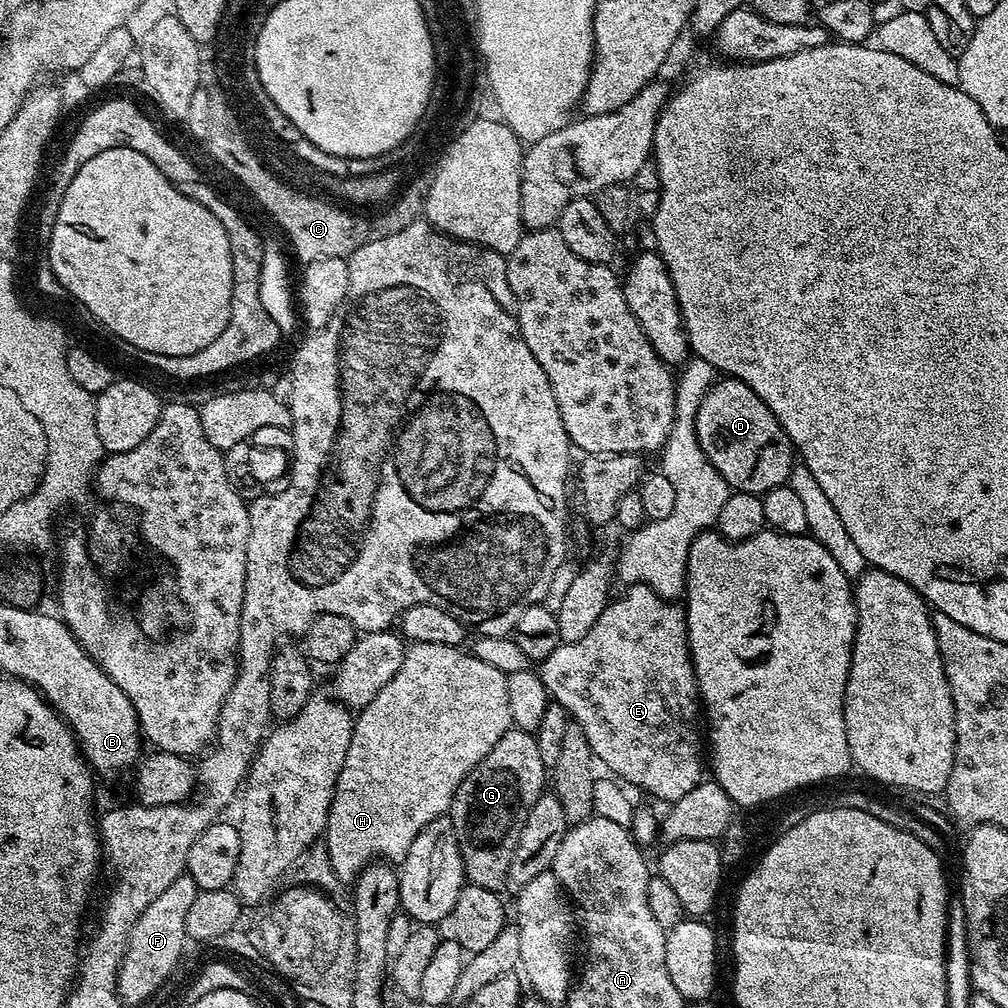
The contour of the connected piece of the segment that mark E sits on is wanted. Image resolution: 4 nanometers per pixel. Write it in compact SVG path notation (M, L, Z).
M629 584L623 589L624 596L609 599L601 616L594 626L590 627L590 632L578 642L563 641L545 660L539 661L538 675L540 681L546 686L549 697L555 703L562 705L568 711L569 717L582 726L582 734L586 734L586 742L590 742L590 750L597 761L600 760L609 768L613 777L619 778L625 785L633 784L636 788L641 788L644 792L649 792L652 796L657 796L660 800L671 802L684 795L690 794L694 786L702 782L700 776L706 772L706 756L700 753L700 740L702 744L702 701L700 698L700 688L696 685L696 671L692 665L692 652L688 648L688 617L683 607L679 608L679 603L665 600L659 596L650 586L645 584Z

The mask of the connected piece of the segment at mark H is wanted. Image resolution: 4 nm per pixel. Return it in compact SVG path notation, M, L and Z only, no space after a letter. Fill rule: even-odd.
M430 642L412 644L404 653L404 661L402 666L398 666L398 674L394 674L394 678L390 678L390 682L386 682L386 686L382 686L382 690L378 690L378 694L368 705L359 709L352 726L350 750L346 750L346 762L342 762L338 782L332 792L326 843L332 868L341 884L351 885L367 864L379 861L381 858L388 862L403 861L414 838L418 838L418 834L426 825L441 819L451 809L452 799L458 786L462 786L462 782L470 774L470 770L474 770L474 766L478 766L478 762L482 762L482 758L486 758L486 754L490 754L490 750L498 742L498 738L502 738L502 734L506 734L511 727L513 727L513 722L508 705L508 678L503 672L494 670L494 666L486 666L486 662L473 656L471 651L461 650L451 644L431 644Z

